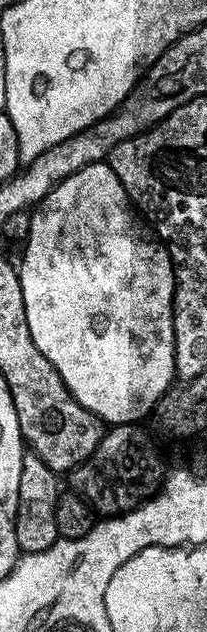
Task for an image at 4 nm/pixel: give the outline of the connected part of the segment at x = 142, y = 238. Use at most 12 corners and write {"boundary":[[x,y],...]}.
{"boundary":[[105,161],[29,215],[28,332],[134,424],[175,381],[174,272]]}

